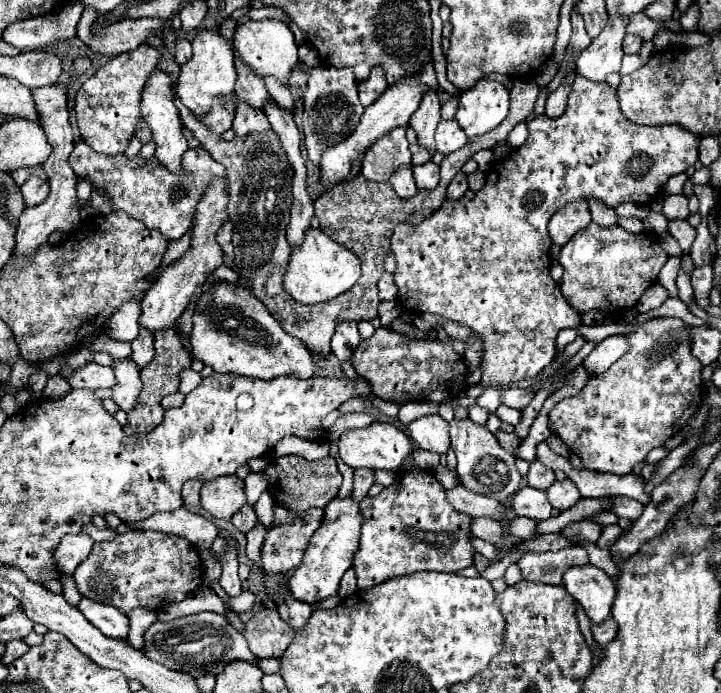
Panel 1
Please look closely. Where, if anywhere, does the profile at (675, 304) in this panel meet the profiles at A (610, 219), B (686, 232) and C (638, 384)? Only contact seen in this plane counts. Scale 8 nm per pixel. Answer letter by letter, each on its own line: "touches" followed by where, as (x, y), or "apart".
A: apart
B: apart
C: touches (665, 317)

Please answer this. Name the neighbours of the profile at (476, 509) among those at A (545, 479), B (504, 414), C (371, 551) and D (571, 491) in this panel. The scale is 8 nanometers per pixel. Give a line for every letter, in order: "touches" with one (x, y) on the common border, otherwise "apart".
A: apart
B: apart
C: touches (454, 507)
D: apart

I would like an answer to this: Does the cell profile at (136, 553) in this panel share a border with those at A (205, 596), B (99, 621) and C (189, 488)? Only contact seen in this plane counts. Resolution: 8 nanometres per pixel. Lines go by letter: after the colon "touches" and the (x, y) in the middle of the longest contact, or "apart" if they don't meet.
A: touches (180, 601)
B: touches (106, 603)
C: apart

